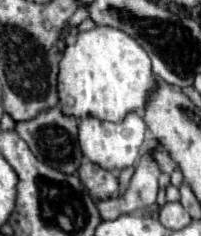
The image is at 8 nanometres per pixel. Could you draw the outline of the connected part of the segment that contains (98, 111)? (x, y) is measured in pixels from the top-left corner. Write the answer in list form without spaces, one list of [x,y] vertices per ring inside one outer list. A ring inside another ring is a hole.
[[[96,26],[80,32],[72,46],[66,46],[60,60],[58,96],[60,110],[74,118],[94,116],[108,122],[122,122],[128,112],[142,110],[156,90],[156,76],[148,52],[128,34],[112,26]]]

